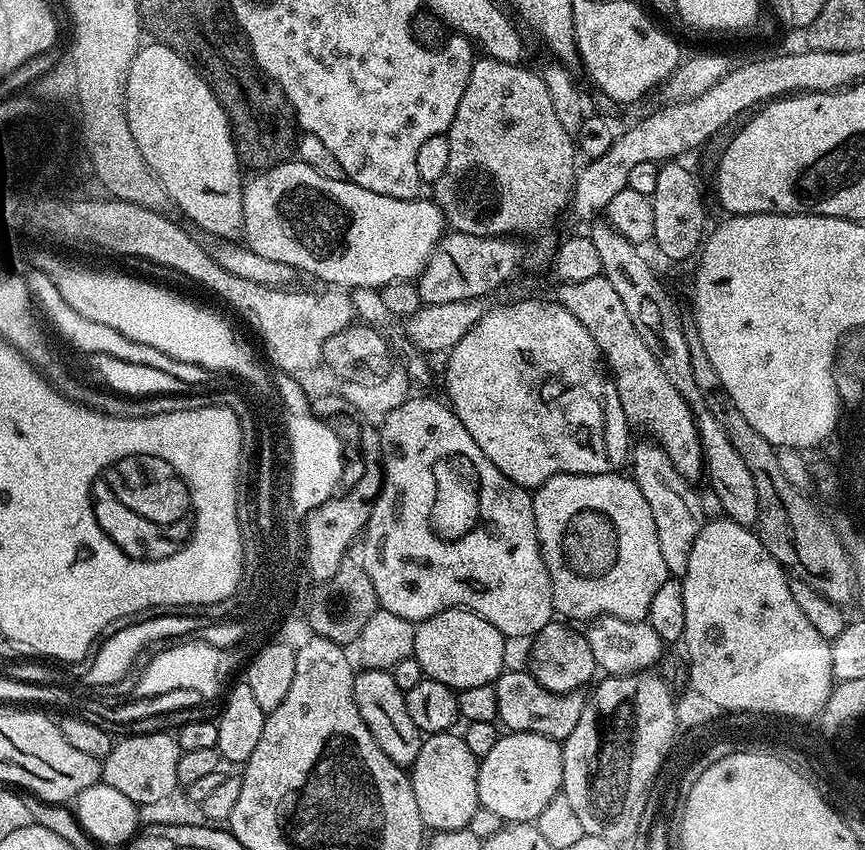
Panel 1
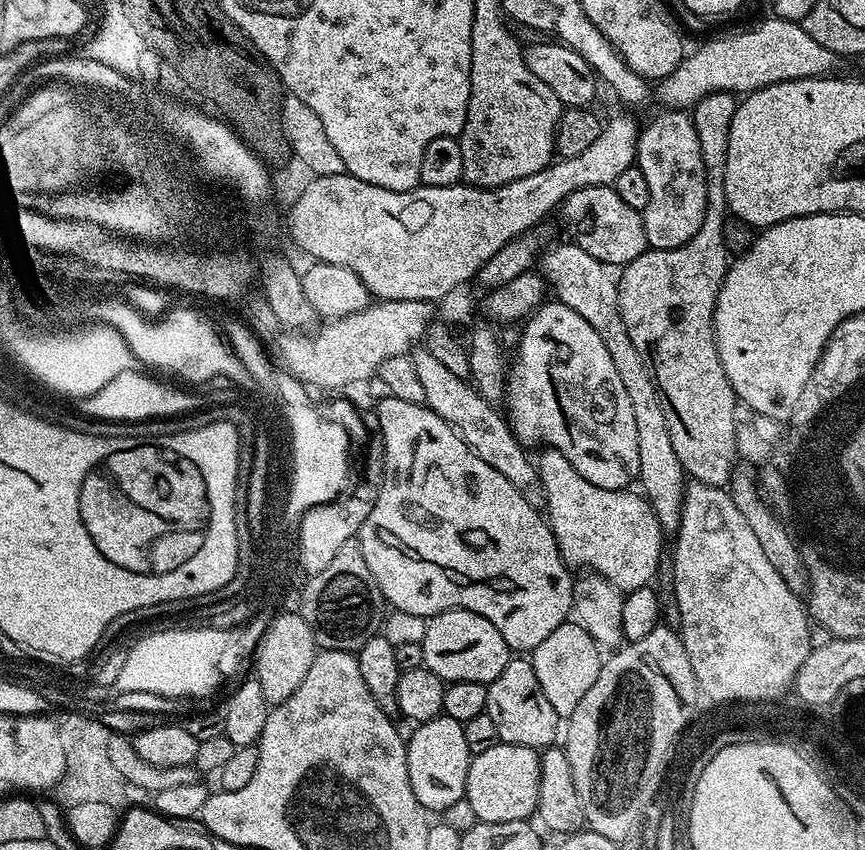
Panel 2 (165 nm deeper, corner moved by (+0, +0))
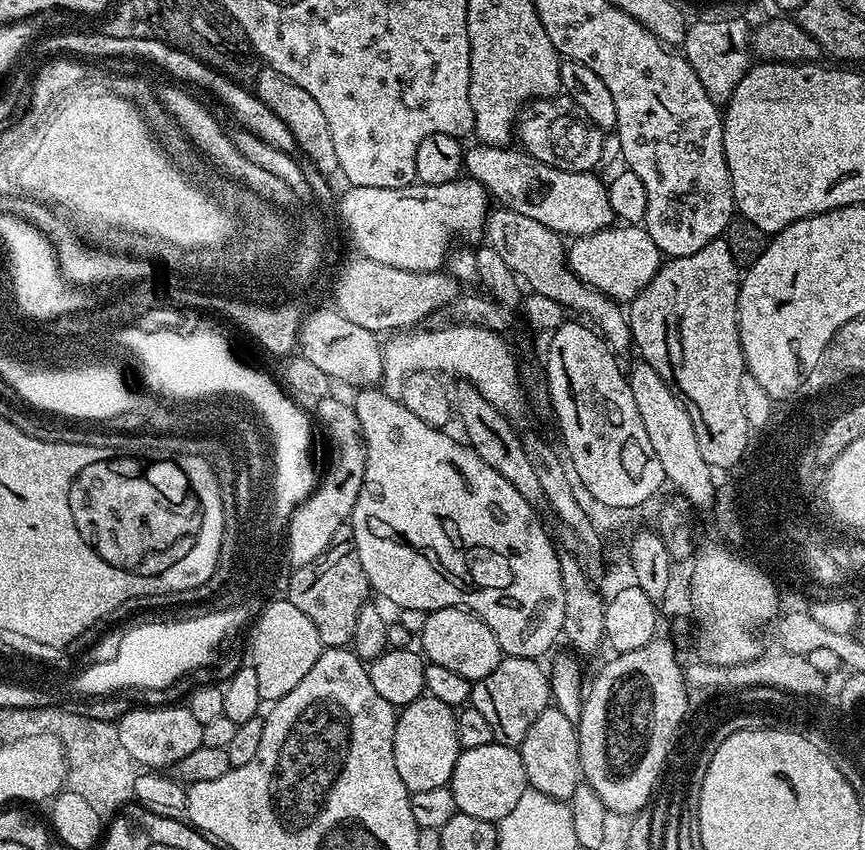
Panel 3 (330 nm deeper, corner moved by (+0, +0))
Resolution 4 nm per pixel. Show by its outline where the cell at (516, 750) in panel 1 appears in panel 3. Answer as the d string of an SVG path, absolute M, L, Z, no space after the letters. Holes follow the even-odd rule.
M495 743L461 751L454 766L450 787L457 812L499 822L506 814L510 814L510 810L514 810L514 806L518 806L518 798L522 798L528 788L528 779L519 751L513 745Z

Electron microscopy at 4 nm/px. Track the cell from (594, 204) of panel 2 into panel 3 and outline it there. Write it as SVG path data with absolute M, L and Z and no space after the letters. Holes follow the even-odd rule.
M477 143L464 154L464 172L488 191L493 201L511 208L534 222L542 222L562 238L589 236L603 228L611 228L614 217L610 210L607 183L596 177L595 171L567 172L554 166L540 164L538 158L529 156L519 147L492 148L489 144Z

